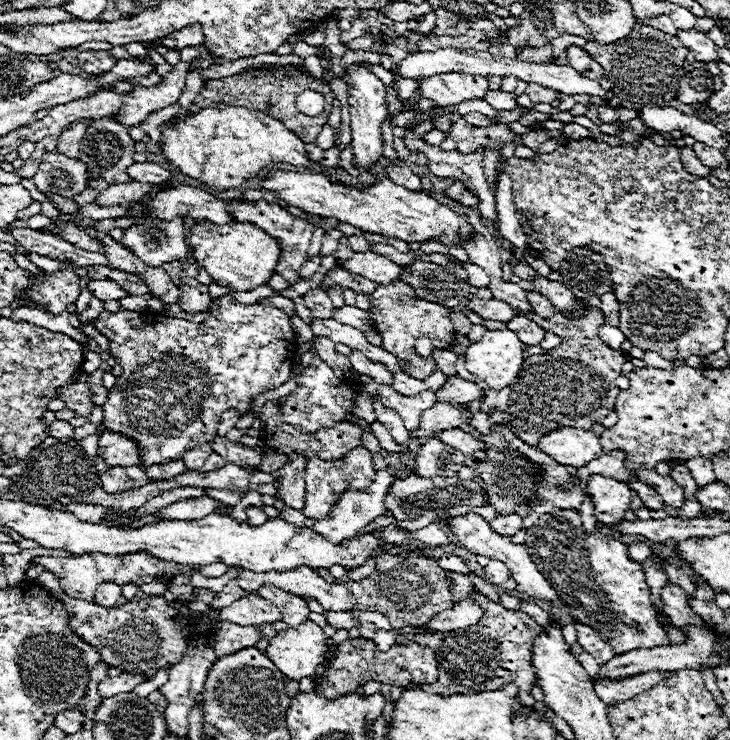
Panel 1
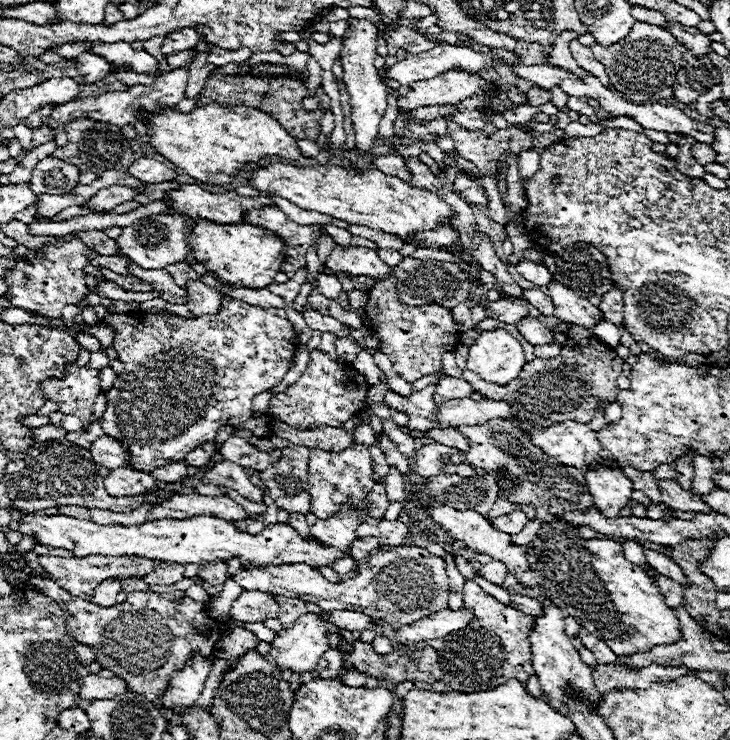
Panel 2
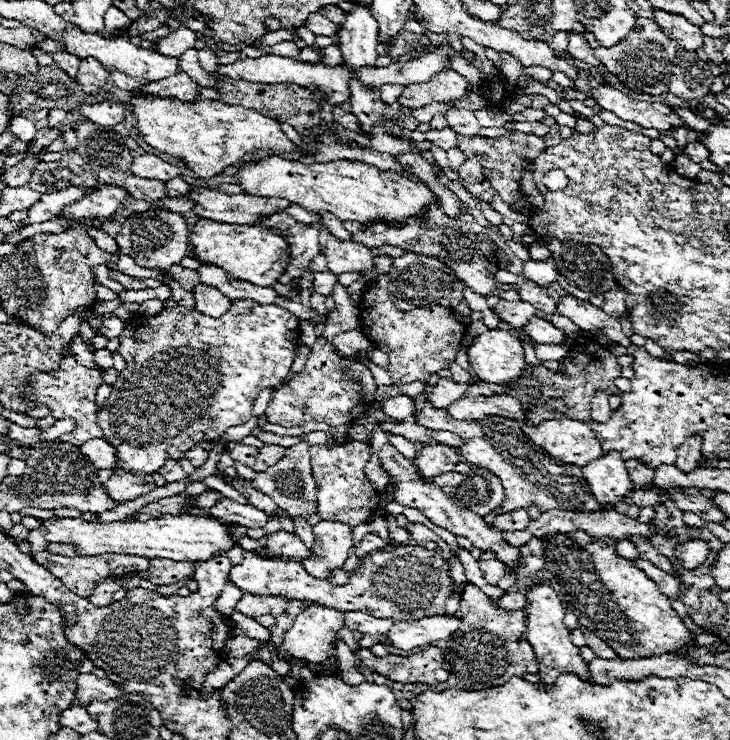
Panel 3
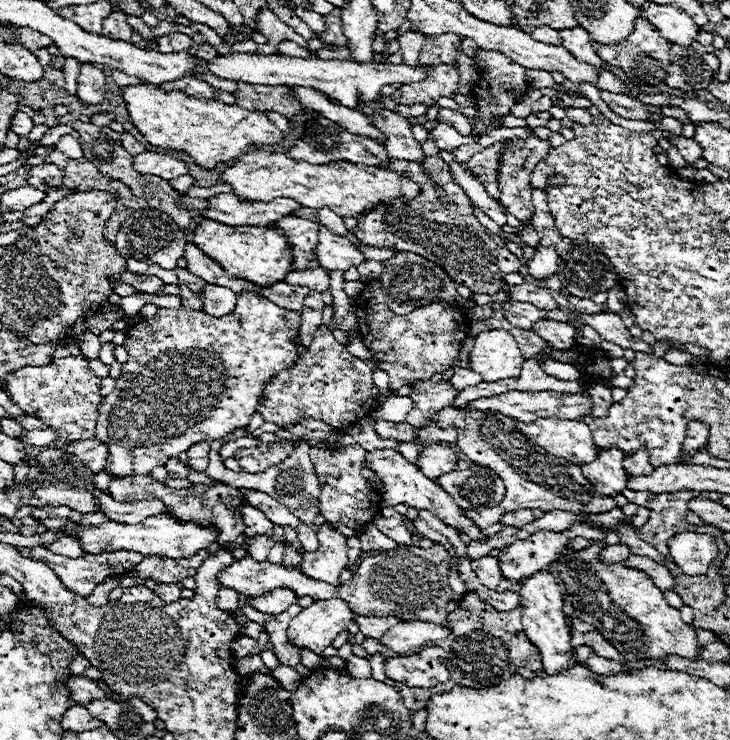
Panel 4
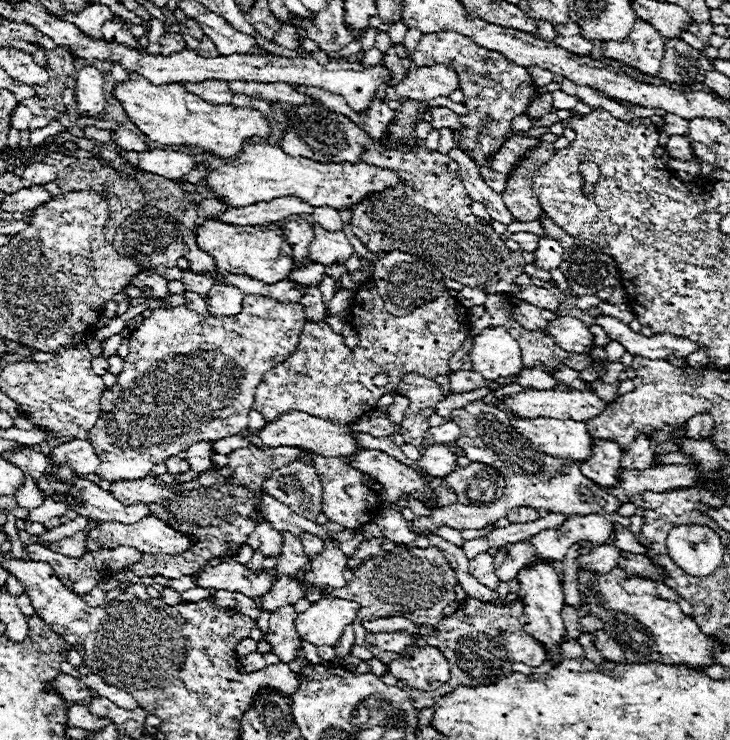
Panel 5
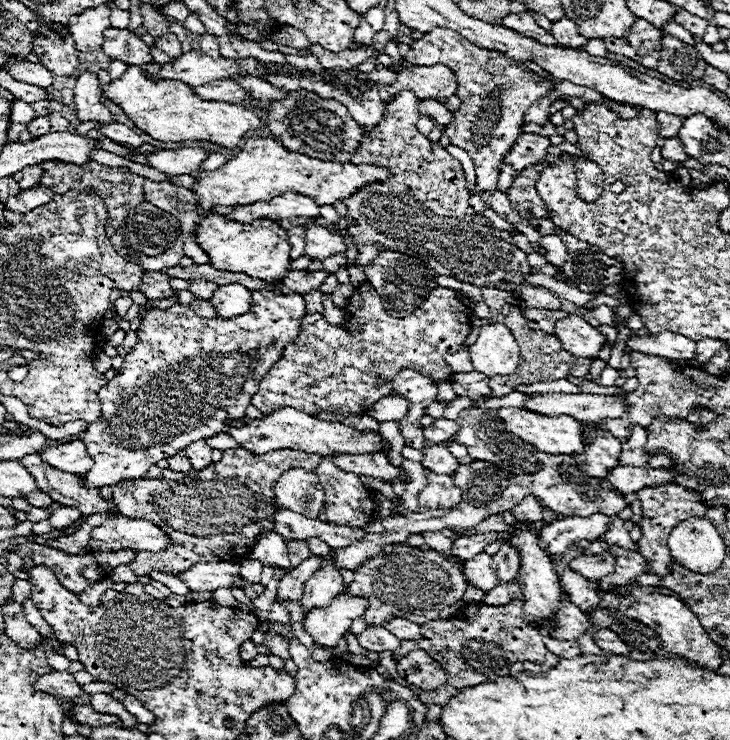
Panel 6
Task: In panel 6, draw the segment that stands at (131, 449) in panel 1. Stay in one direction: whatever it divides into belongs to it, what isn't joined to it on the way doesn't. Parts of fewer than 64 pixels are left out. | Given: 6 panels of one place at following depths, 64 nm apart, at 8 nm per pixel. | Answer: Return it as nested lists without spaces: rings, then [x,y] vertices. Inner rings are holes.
[[[74,440],[68,444],[60,444],[56,448],[48,448],[46,452],[42,452],[42,460],[70,474],[86,474],[94,466],[94,460],[88,454],[82,440]]]

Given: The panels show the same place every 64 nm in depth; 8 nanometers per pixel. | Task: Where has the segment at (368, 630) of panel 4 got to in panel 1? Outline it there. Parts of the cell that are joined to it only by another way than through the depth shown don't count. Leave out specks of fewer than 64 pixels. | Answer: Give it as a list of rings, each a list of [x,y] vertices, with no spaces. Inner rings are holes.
[[[326,612],[326,622],[336,630],[350,630],[358,626],[358,622],[352,618],[350,612]]]

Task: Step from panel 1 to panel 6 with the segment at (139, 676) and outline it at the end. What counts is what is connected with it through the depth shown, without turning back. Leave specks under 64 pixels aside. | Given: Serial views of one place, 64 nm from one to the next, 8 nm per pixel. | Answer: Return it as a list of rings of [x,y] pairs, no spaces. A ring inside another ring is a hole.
[[[50,672],[46,676],[40,676],[36,682],[36,690],[56,694],[62,700],[74,700],[84,694],[82,686],[74,682],[74,676],[70,672]]]

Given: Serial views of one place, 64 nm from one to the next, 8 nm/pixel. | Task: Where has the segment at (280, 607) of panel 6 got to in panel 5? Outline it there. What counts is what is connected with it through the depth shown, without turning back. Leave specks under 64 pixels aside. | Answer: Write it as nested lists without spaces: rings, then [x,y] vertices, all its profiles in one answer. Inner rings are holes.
[[[284,606],[270,614],[270,628],[266,640],[272,644],[272,652],[280,658],[280,662],[290,664],[296,660],[296,652],[300,650],[302,642],[296,636],[294,628],[296,610],[294,606]]]

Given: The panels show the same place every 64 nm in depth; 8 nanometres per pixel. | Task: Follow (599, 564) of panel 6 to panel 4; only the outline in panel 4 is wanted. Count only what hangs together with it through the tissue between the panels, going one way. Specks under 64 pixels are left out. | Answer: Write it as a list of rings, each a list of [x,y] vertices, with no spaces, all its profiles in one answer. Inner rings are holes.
[[[614,544],[614,546],[606,546],[600,560],[602,562],[616,562],[616,560],[626,560],[630,556],[630,550],[628,546],[620,546],[620,544]]]

